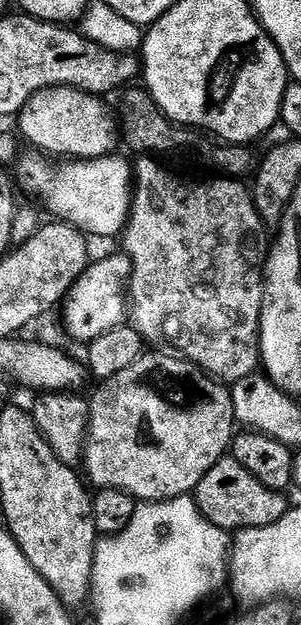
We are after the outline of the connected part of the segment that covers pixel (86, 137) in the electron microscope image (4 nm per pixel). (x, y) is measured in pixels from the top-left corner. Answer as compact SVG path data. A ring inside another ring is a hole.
M54 86L35 92L21 110L17 119L21 134L39 151L51 154L66 154L68 158L94 159L113 153L120 142L120 127L117 117L108 110L99 95L92 95L72 86Z

